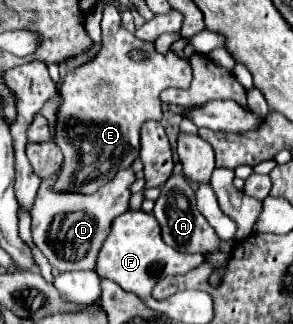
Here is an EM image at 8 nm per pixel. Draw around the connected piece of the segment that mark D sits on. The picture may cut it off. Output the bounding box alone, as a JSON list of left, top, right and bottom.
[32,169,136,271]

